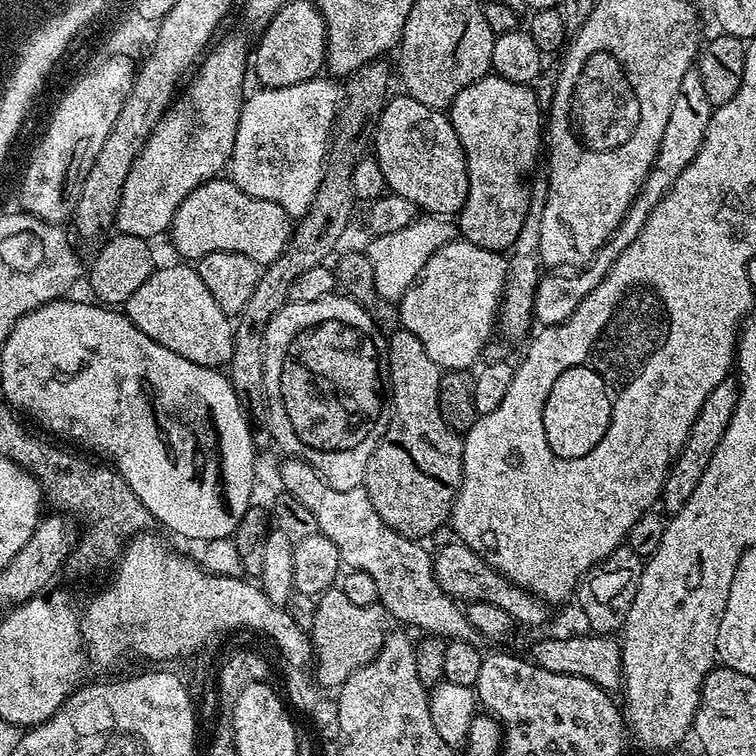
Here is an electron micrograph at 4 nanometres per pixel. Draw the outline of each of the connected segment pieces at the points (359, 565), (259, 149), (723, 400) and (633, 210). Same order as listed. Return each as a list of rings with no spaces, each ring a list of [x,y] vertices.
[[[295,458],[285,459],[281,463],[281,474],[284,492],[298,498],[298,502],[302,502],[314,513],[314,522],[318,522],[320,532],[326,538],[330,538],[330,542],[334,542],[334,546],[338,546],[341,561],[349,569],[365,572],[370,574],[370,578],[374,578],[380,595],[378,603],[385,608],[393,621],[401,620],[402,623],[409,624],[409,626],[404,625],[409,629],[421,628],[419,630],[421,633],[430,636],[464,638],[469,635],[470,625],[465,609],[451,596],[446,595],[442,586],[438,586],[432,569],[433,557],[430,552],[428,556],[427,550],[423,548],[425,546],[423,543],[390,530],[390,526],[386,526],[386,522],[382,522],[382,518],[378,518],[378,510],[374,510],[374,502],[370,502],[368,491],[365,488],[361,486],[354,490],[334,490],[334,486],[330,486],[324,481],[324,477],[314,470],[314,466],[310,466],[305,460]]]
[[[317,78],[307,80],[306,82],[298,82],[294,86],[282,86],[281,88],[265,88],[261,87],[260,92],[256,92],[245,99],[242,110],[240,111],[240,121],[238,122],[238,130],[234,138],[234,150],[232,151],[232,159],[230,161],[230,178],[242,190],[246,190],[246,194],[250,194],[254,198],[262,198],[266,202],[278,202],[278,206],[282,206],[282,210],[286,210],[286,214],[293,218],[299,218],[308,213],[310,206],[314,202],[314,196],[318,194],[318,186],[324,177],[324,170],[328,158],[328,149],[332,143],[332,130],[336,122],[337,115],[340,111],[342,103],[342,88],[340,88],[335,79]]]
[[[729,378],[718,382],[718,386],[710,390],[706,402],[702,402],[702,410],[698,418],[694,418],[694,426],[690,426],[690,434],[682,450],[676,455],[668,476],[664,479],[662,505],[664,504],[665,513],[681,512],[686,502],[690,502],[690,494],[698,490],[698,482],[702,482],[702,474],[706,474],[706,466],[710,466],[710,458],[714,458],[714,450],[718,450],[718,442],[722,442],[722,434],[726,434],[726,426],[730,426],[730,418],[734,414],[734,406],[738,406],[739,397],[739,383]]]
[[[694,66],[682,78],[680,89],[676,91],[674,106],[670,106],[670,122],[666,122],[666,134],[662,134],[662,142],[658,146],[658,154],[652,163],[650,174],[646,182],[641,186],[640,193],[634,198],[630,210],[626,210],[626,218],[614,230],[614,234],[596,251],[596,257],[585,267],[573,271],[571,274],[544,274],[541,275],[536,293],[534,294],[532,315],[535,323],[540,326],[549,324],[561,324],[578,310],[582,298],[600,285],[602,278],[612,269],[612,263],[638,238],[642,226],[658,206],[658,202],[671,190],[678,174],[694,162],[702,142],[706,138],[706,130],[710,126],[710,118],[714,111],[714,106],[710,98],[706,98],[706,90],[702,87],[702,74],[699,67]]]

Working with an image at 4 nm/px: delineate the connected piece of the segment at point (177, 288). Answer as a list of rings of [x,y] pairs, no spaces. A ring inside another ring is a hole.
[[[179,263],[157,267],[150,278],[130,294],[122,306],[123,311],[128,320],[134,322],[146,338],[154,338],[158,346],[166,346],[166,350],[174,350],[174,354],[198,366],[223,369],[231,361],[234,350],[233,321],[229,313],[214,302],[214,294],[206,290],[206,282],[202,282],[195,267]]]

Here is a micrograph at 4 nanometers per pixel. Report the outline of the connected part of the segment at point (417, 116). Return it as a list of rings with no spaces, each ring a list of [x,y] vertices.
[[[406,94],[399,95],[393,95],[374,120],[374,128],[376,124],[374,157],[381,167],[387,191],[414,202],[421,213],[437,218],[455,217],[462,210],[468,193],[468,171],[462,142],[458,142],[458,134],[451,119],[441,109],[422,106],[422,102]]]

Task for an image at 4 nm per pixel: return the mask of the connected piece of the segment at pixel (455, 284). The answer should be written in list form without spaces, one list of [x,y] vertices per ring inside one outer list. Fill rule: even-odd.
[[[454,238],[446,246],[442,246],[422,266],[418,278],[406,290],[406,294],[398,301],[400,320],[403,331],[414,334],[426,354],[434,358],[441,370],[468,370],[471,364],[484,352],[492,330],[497,327],[497,315],[500,311],[501,296],[504,283],[507,282],[508,260],[499,252],[482,250],[482,246],[474,246],[474,242],[463,238]]]

